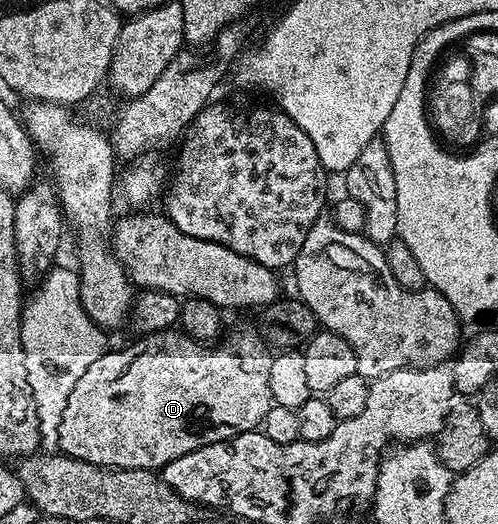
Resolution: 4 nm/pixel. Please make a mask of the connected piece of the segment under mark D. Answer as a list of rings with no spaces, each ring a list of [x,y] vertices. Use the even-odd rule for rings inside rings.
[[[164,330],[149,332],[138,337],[139,344],[131,344],[120,352],[108,350],[104,352],[81,379],[77,386],[69,390],[69,403],[65,406],[65,414],[61,414],[61,430],[59,431],[59,452],[84,460],[90,464],[97,464],[101,468],[149,468],[162,470],[173,458],[181,458],[181,454],[193,454],[193,450],[201,450],[201,446],[209,446],[213,442],[232,440],[246,432],[254,432],[262,425],[265,414],[269,414],[272,406],[271,391],[269,390],[269,366],[271,365],[272,349],[263,343],[258,331],[235,332],[224,342],[207,343],[195,340],[182,330]]]

